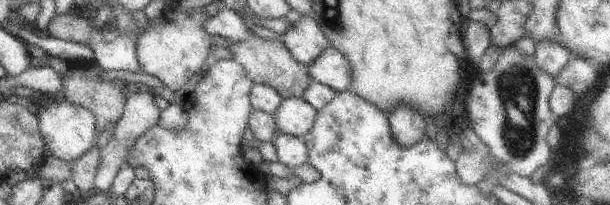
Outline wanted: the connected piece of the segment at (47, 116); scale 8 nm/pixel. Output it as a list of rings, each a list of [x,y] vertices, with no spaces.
[[[53,99],[50,105],[39,106],[37,118],[40,135],[44,140],[46,152],[62,159],[62,161],[74,161],[90,151],[97,141],[95,117],[82,105],[76,105],[72,101],[56,101]]]

